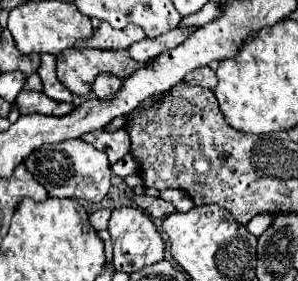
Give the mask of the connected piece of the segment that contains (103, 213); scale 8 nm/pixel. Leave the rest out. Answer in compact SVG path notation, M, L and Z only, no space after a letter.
M98 209L98 211L94 211L94 213L90 213L90 223L92 223L92 227L96 229L96 231L100 231L100 229L106 229L108 227L108 219L110 219L110 209Z

